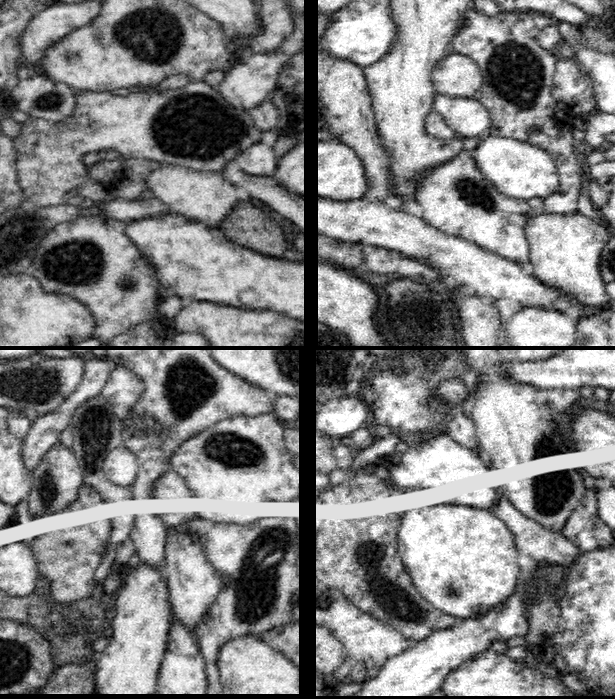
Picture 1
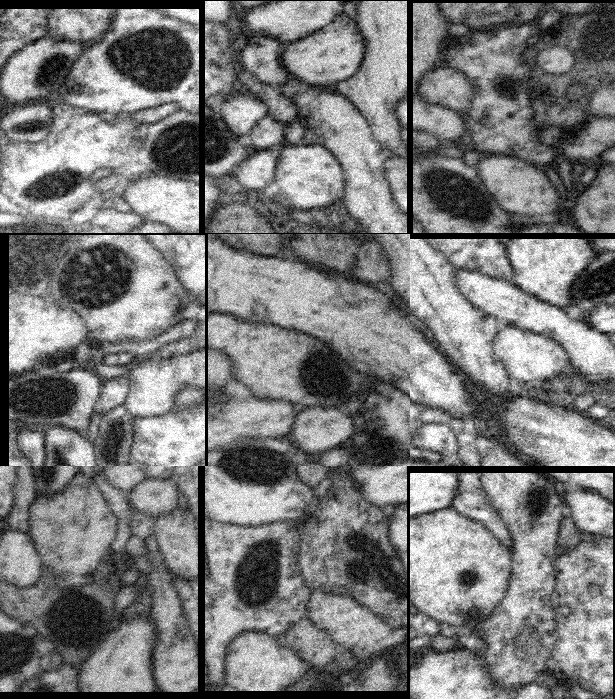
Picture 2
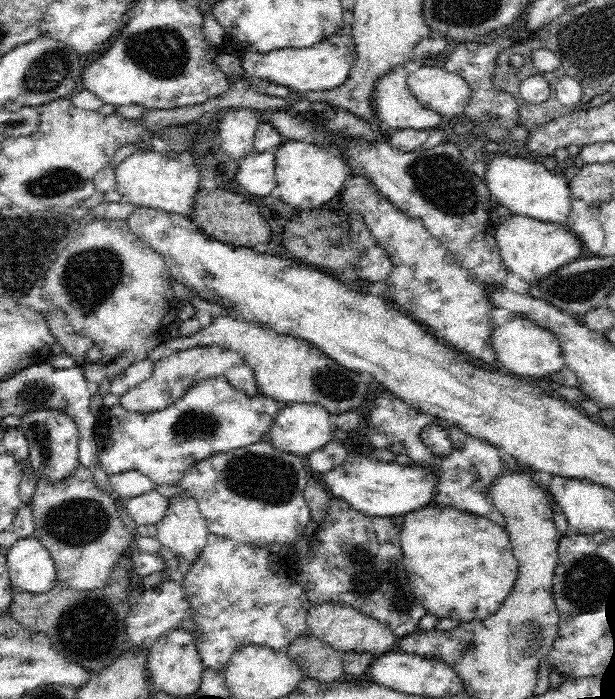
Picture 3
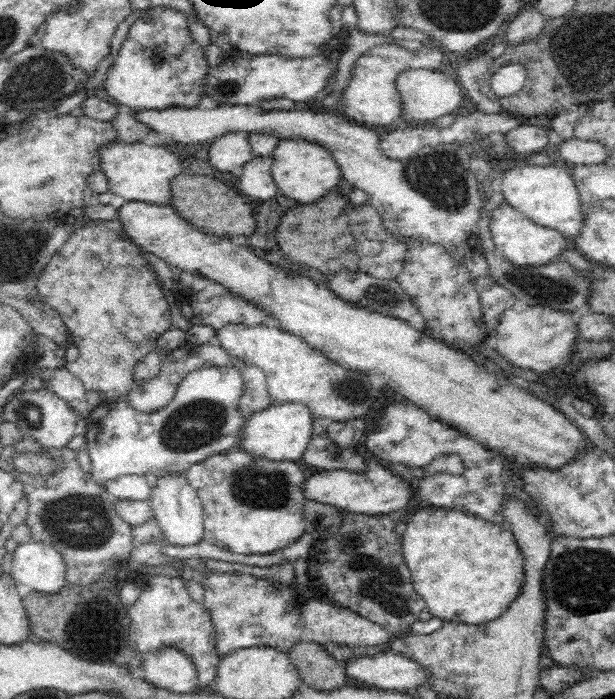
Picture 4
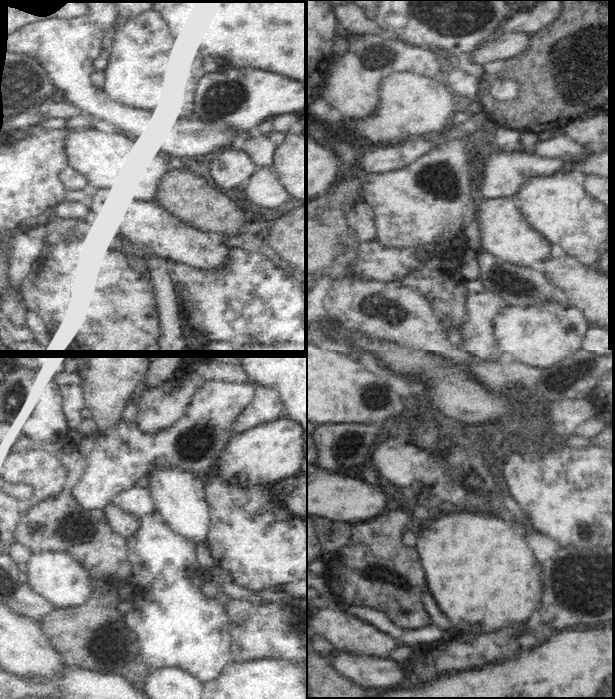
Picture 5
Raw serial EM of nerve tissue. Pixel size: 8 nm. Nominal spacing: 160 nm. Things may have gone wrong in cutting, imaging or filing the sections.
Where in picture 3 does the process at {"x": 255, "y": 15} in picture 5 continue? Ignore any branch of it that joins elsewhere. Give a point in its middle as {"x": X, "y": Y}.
{"x": 300, "y": 14}

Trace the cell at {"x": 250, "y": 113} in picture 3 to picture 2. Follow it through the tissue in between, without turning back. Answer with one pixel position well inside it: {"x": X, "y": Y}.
{"x": 242, "y": 112}

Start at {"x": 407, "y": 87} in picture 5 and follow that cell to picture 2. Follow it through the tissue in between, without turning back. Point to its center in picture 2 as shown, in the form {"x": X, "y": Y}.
{"x": 446, "y": 87}

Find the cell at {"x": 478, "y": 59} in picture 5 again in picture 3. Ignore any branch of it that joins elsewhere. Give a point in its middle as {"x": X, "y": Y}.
{"x": 549, "y": 7}

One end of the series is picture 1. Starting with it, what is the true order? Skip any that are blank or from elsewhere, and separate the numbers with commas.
1, 2, 3, 4, 5

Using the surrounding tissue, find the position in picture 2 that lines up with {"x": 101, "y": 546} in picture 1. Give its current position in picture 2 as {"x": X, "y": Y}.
{"x": 101, "y": 537}

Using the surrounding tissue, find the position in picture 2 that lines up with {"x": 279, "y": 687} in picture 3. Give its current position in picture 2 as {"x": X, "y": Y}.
{"x": 276, "y": 679}

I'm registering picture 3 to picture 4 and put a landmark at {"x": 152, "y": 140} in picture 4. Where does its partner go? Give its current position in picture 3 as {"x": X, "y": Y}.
{"x": 152, "y": 140}

